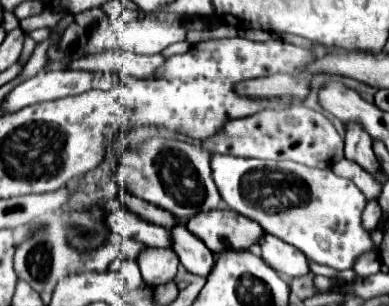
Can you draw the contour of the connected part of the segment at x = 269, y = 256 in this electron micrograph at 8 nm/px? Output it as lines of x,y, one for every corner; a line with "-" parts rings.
268,235
264,243
260,243
260,255
274,271
278,271
286,279
304,277
310,273
306,255
302,251
296,251
296,247
288,247
288,243
280,239
272,239
272,235

